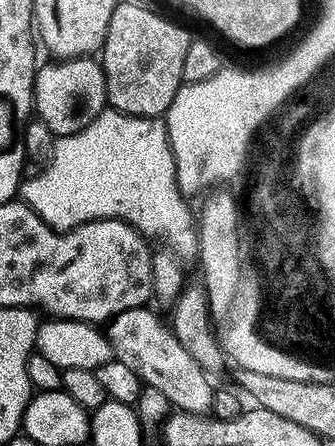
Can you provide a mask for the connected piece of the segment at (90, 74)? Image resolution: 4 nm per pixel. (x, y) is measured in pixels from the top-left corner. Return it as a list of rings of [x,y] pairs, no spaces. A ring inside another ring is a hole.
[[[88,56],[74,60],[49,62],[34,73],[34,107],[36,116],[55,137],[71,136],[84,130],[97,116],[107,111],[106,79],[101,63]]]

